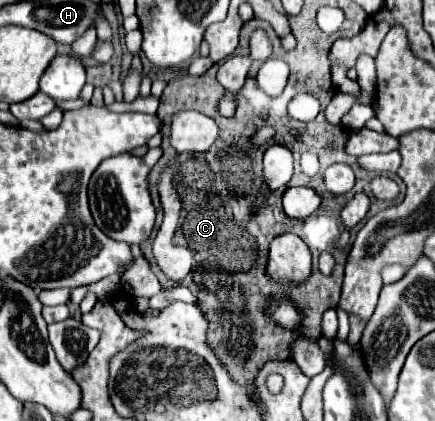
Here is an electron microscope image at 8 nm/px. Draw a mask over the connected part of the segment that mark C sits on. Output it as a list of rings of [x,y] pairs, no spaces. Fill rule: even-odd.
[[[218,65],[210,67],[200,77],[186,75],[178,81],[168,83],[162,97],[160,97],[160,107],[158,107],[160,133],[164,139],[162,141],[164,157],[160,159],[152,173],[157,176],[160,175],[164,167],[162,165],[168,163],[172,159],[172,155],[178,157],[180,167],[174,173],[172,181],[174,181],[174,187],[178,191],[178,197],[182,201],[182,211],[180,211],[180,227],[178,227],[178,232],[175,232],[175,239],[177,244],[188,247],[194,253],[194,267],[182,283],[175,284],[170,283],[170,279],[166,279],[166,275],[158,267],[152,253],[152,242],[162,223],[163,212],[161,209],[157,210],[150,239],[144,241],[140,245],[140,249],[144,251],[148,263],[152,265],[152,271],[164,287],[186,285],[196,295],[198,305],[206,313],[206,319],[210,325],[210,329],[208,329],[210,347],[222,357],[222,363],[228,367],[232,377],[236,377],[240,383],[254,385],[254,377],[256,377],[258,369],[270,359],[288,359],[288,347],[290,347],[290,333],[286,333],[284,329],[274,329],[274,325],[270,325],[270,321],[266,321],[266,317],[262,317],[262,309],[258,309],[258,305],[262,305],[262,297],[266,297],[266,293],[276,291],[276,283],[268,281],[268,273],[266,273],[268,247],[270,247],[272,239],[290,231],[290,233],[300,235],[300,239],[306,241],[306,245],[310,247],[312,273],[304,283],[296,285],[296,291],[298,291],[298,297],[306,297],[306,323],[308,323],[310,333],[314,333],[314,337],[320,337],[322,313],[330,307],[336,307],[338,299],[340,299],[340,287],[342,287],[348,247],[340,251],[340,249],[336,249],[334,241],[340,237],[340,217],[338,217],[340,205],[346,203],[344,197],[350,199],[350,191],[342,197],[332,197],[322,187],[322,173],[318,173],[314,179],[308,179],[306,175],[302,175],[300,185],[308,185],[322,195],[322,205],[320,205],[322,211],[320,213],[326,213],[326,215],[318,215],[318,219],[314,215],[312,223],[310,223],[310,219],[304,221],[304,219],[286,217],[282,213],[284,189],[268,191],[268,187],[264,183],[262,155],[264,155],[266,147],[264,145],[262,147],[252,145],[254,133],[264,125],[274,127],[274,131],[278,131],[278,133],[268,143],[276,141],[276,143],[286,145],[294,153],[296,161],[300,161],[300,155],[304,151],[316,153],[321,172],[335,163],[348,164],[356,173],[356,182],[352,188],[354,194],[363,192],[370,196],[372,193],[368,181],[376,173],[364,170],[358,165],[358,157],[348,155],[344,151],[344,143],[350,137],[350,131],[346,127],[330,125],[324,117],[324,111],[310,123],[302,123],[302,121],[292,119],[288,115],[288,101],[290,99],[282,97],[282,95],[280,97],[268,97],[256,85],[256,77],[254,77],[256,73],[250,73],[244,87],[236,93],[236,115],[232,119],[222,117],[218,111],[218,101],[222,99],[226,89],[218,83],[216,71],[218,71]],[[182,109],[200,111],[218,123],[218,127],[220,127],[218,139],[206,153],[196,153],[196,155],[186,157],[186,153],[178,155],[172,149],[169,143],[172,115],[182,111]],[[334,135],[338,135],[338,139],[328,139]],[[240,195],[266,195],[266,197],[264,197],[264,203],[258,205],[258,209],[254,213],[240,215]],[[322,251],[330,251],[336,257],[336,267],[334,267],[330,277],[324,277],[318,269],[318,255]]]

